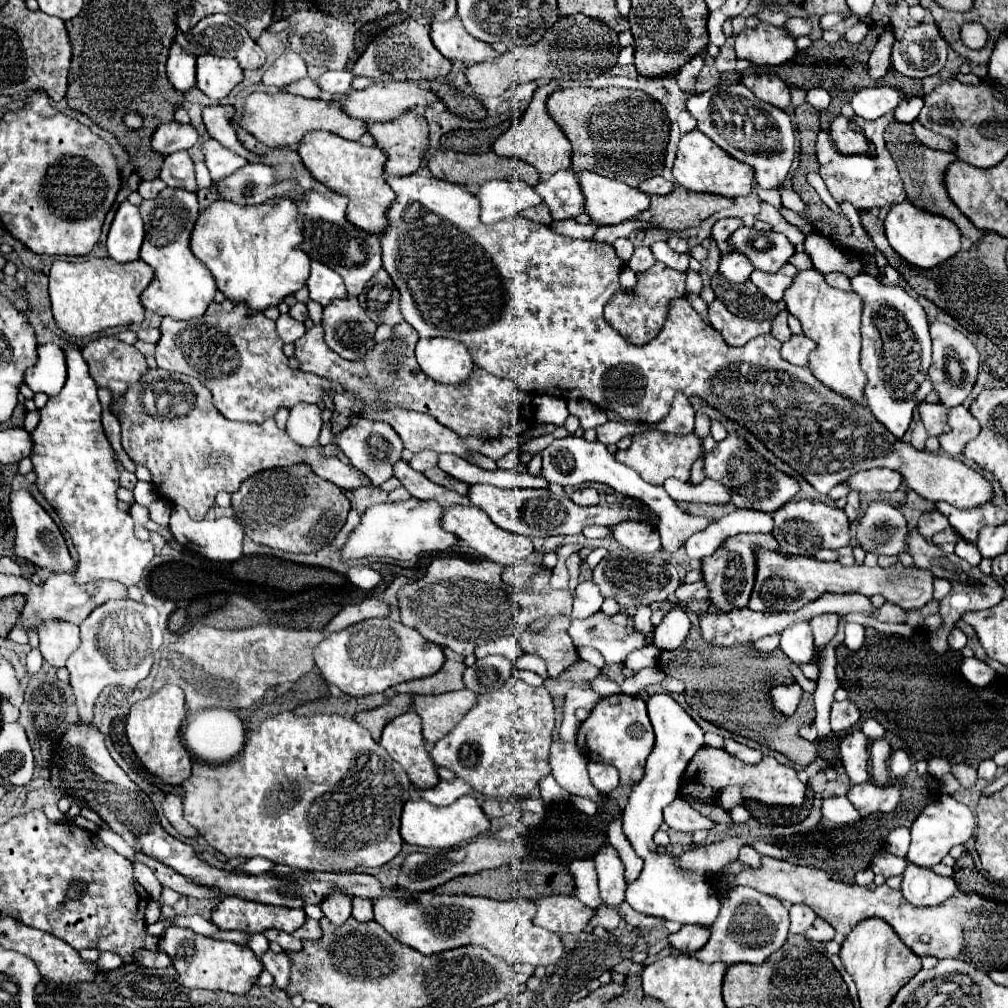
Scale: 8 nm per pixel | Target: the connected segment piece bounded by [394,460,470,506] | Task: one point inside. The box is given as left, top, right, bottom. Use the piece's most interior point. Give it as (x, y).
(418, 485)

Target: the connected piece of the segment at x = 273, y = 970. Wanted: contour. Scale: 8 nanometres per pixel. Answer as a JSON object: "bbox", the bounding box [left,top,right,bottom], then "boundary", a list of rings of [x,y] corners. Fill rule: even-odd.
{"bbox":[260,950,290,990],"boundary":[[[268,950],[260,960],[264,964],[264,970],[268,970],[274,976],[274,984],[280,990],[286,990],[288,988],[286,984],[290,980],[290,958],[288,958],[288,954],[284,954],[284,952],[274,954],[272,950]]]}

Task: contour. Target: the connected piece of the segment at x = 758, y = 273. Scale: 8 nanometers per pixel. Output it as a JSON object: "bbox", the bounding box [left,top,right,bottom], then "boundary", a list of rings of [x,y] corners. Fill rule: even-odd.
{"bbox":[750,264,796,302],"boundary":[[[784,264],[778,272],[774,272],[774,274],[768,274],[768,272],[762,272],[762,270],[754,270],[752,274],[750,274],[750,280],[752,280],[752,284],[760,290],[760,292],[764,292],[770,300],[774,300],[774,302],[778,302],[778,300],[782,300],[782,296],[784,296],[784,290],[788,288],[788,284],[792,282],[792,276],[796,274],[796,268],[792,266],[792,264]]]}

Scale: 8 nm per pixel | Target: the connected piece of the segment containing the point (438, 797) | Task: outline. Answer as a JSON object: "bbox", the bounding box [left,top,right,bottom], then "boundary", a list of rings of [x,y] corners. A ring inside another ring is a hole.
{"bbox":[420,778,472,806],"boundary":[[[454,778],[452,782],[440,780],[438,786],[434,786],[430,790],[422,790],[420,798],[424,798],[426,802],[432,802],[436,806],[448,806],[466,794],[472,794],[472,788],[462,778]]]}

